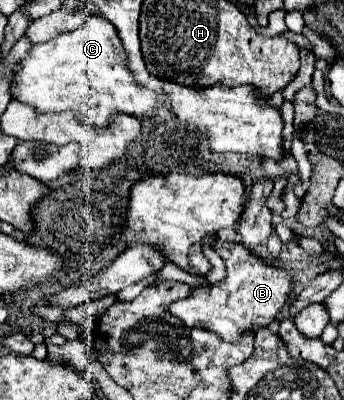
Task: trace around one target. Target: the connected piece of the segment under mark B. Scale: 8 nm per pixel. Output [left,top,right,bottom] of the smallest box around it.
[169,241,293,341]

